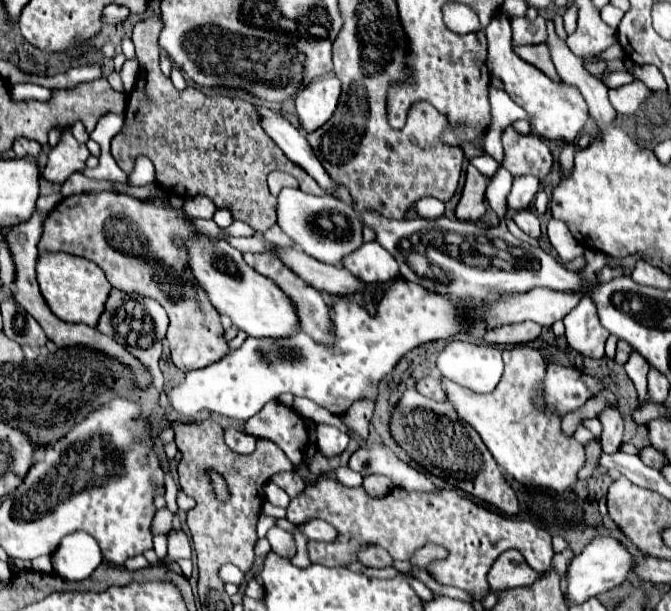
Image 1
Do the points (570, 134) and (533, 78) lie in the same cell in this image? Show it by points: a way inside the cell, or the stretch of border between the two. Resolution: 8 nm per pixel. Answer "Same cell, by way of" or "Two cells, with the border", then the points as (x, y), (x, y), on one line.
Same cell, by way of (550, 104)

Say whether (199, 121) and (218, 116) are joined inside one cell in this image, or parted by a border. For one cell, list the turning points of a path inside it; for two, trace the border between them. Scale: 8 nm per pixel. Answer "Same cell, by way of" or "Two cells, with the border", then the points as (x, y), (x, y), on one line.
Same cell, by way of (209, 121)

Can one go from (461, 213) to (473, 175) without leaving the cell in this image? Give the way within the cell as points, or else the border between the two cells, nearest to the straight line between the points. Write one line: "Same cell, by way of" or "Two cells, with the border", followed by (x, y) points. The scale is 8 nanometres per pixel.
Same cell, by way of (470, 196)

